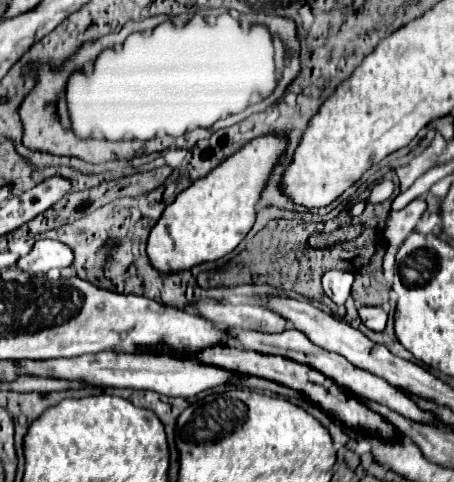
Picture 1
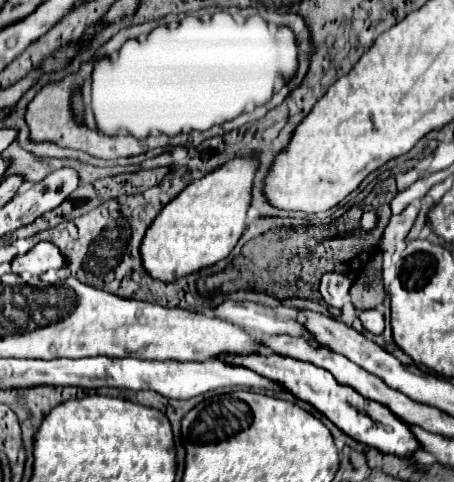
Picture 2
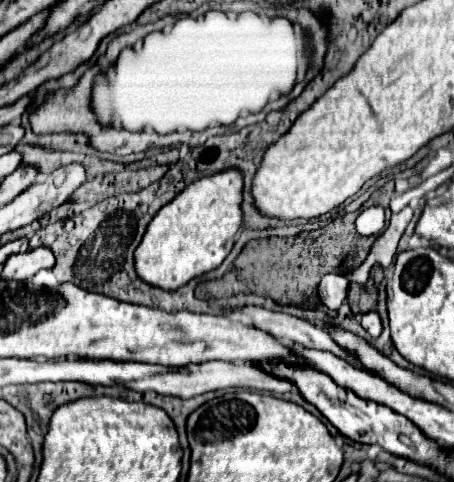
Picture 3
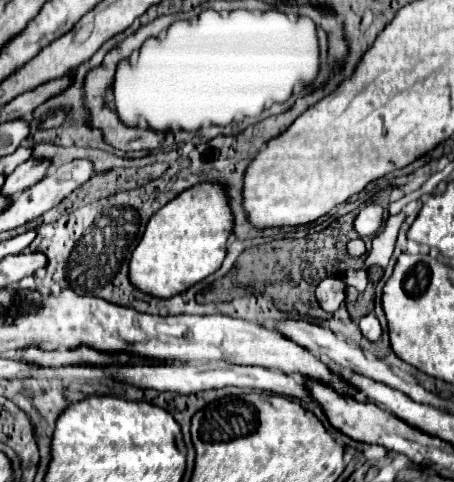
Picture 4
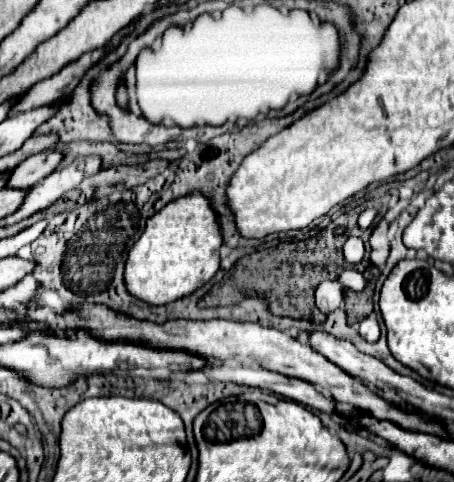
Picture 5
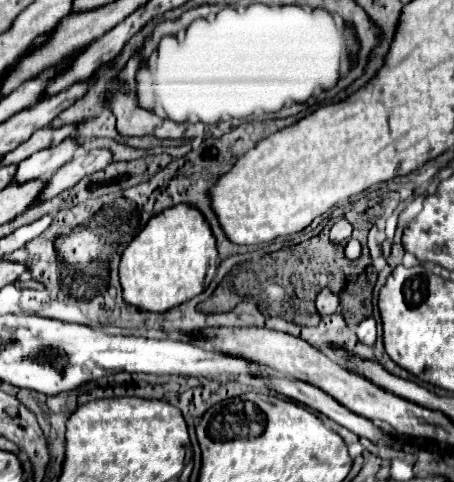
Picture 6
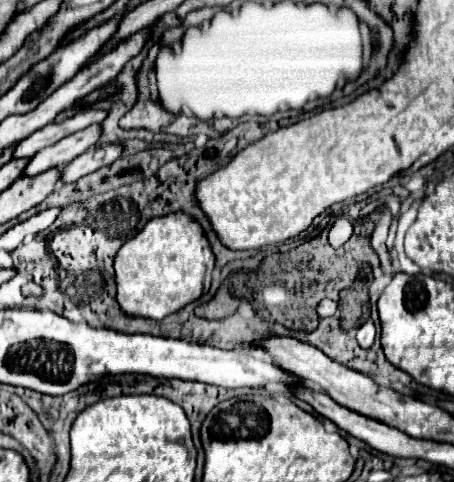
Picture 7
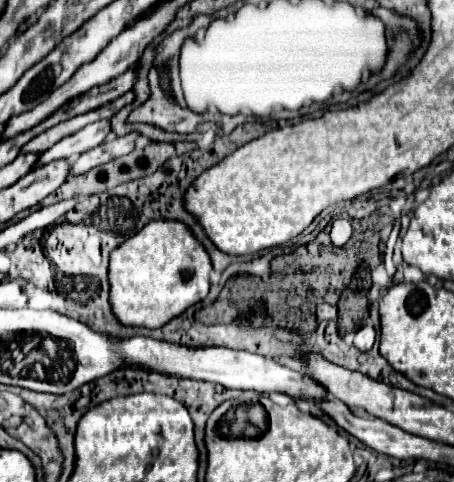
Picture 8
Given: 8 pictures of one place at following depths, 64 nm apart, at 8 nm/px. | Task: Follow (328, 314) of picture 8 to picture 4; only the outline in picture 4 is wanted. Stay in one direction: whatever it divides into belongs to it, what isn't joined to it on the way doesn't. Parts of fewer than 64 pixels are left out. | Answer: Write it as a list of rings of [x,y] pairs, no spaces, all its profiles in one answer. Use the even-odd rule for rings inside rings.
[[[328,276],[318,284],[316,298],[326,312],[336,312],[346,300],[346,284],[338,276]]]

